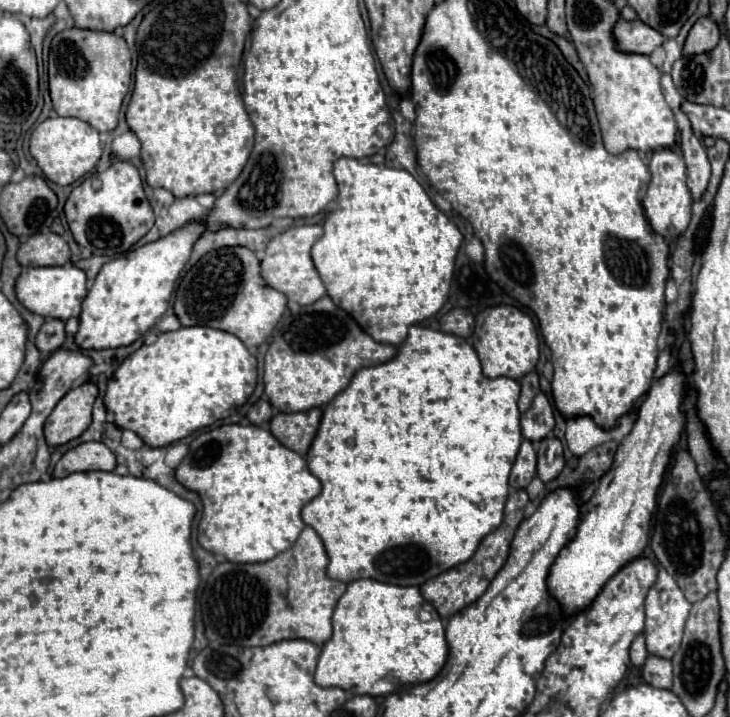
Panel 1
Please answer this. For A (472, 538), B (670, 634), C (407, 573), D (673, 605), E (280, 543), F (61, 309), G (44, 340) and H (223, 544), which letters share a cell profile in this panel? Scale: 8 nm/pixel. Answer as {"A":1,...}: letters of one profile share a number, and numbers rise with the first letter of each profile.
{"A":1,"B":2,"C":1,"D":2,"E":3,"F":4,"G":5,"H":3}

